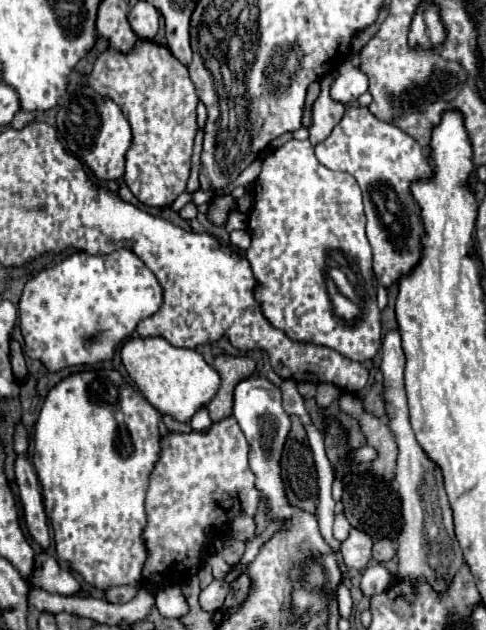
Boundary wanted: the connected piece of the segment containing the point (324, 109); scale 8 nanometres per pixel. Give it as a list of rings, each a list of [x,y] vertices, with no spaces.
[[[327,74],[321,78],[321,94],[313,104],[313,120],[311,120],[311,128],[309,128],[309,142],[311,144],[319,144],[327,138],[327,134],[333,130],[335,122],[339,122],[339,118],[345,112],[345,106],[341,102],[335,102],[329,96],[333,84],[333,74]]]

